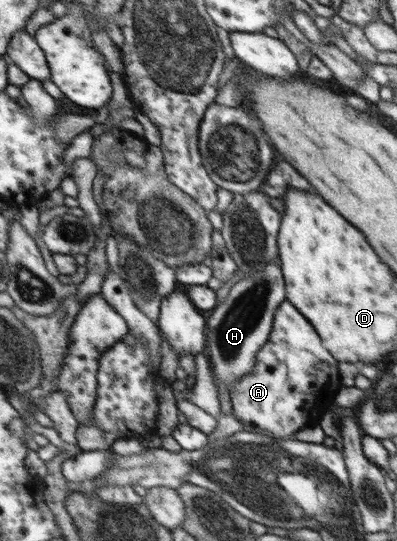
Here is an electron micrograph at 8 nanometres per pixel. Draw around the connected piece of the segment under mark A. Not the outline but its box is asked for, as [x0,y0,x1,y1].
[230,300,341,439]

